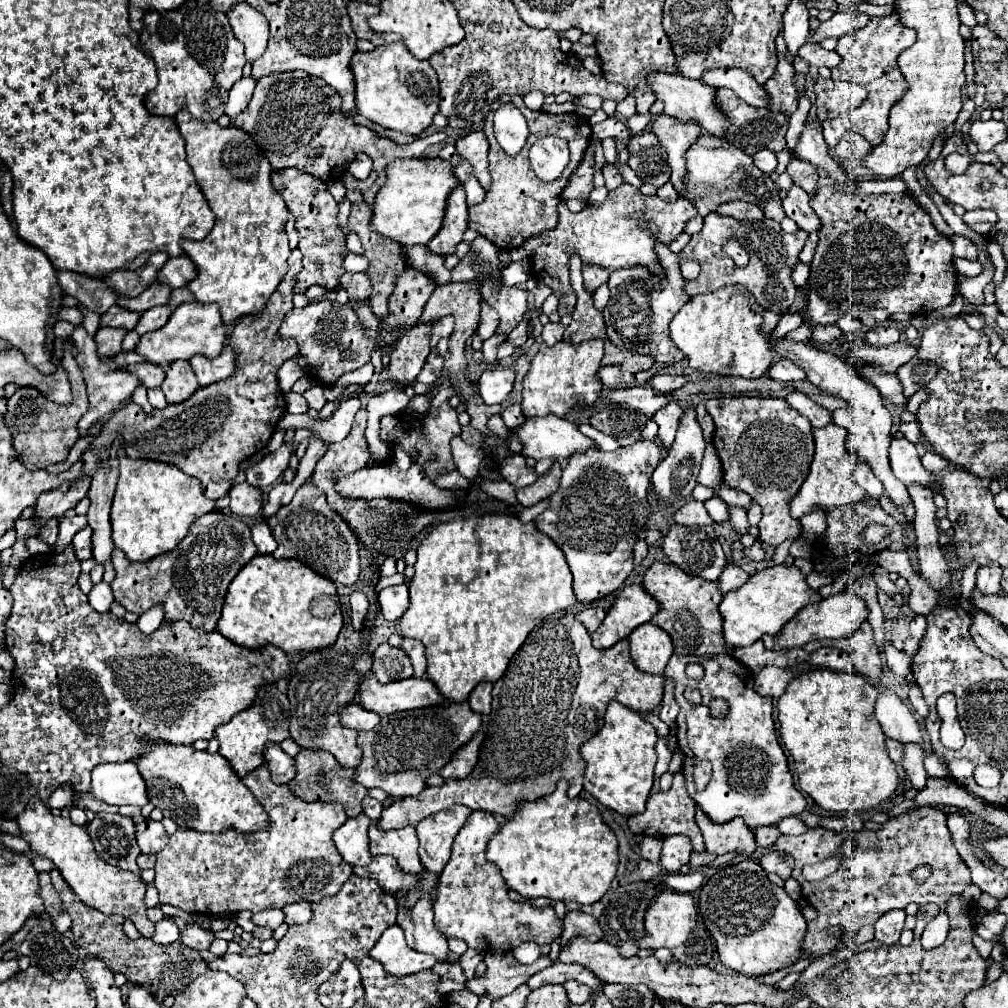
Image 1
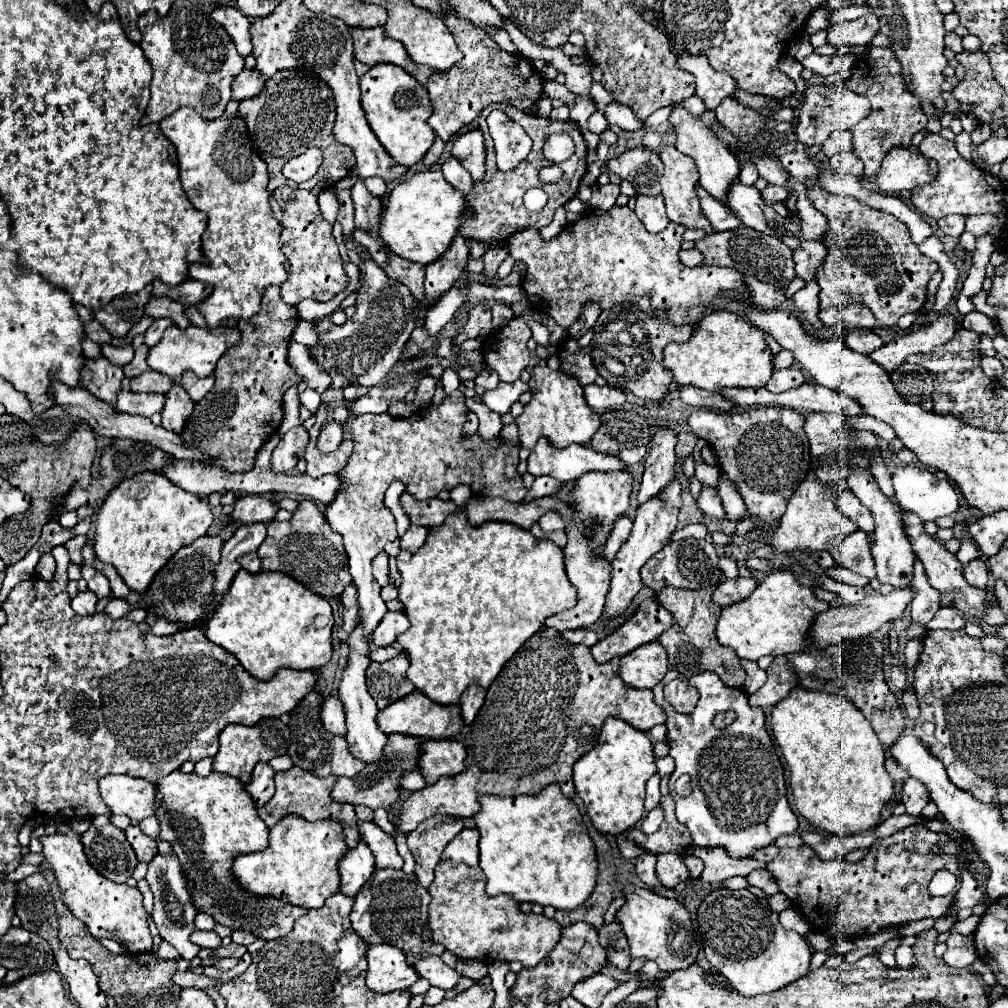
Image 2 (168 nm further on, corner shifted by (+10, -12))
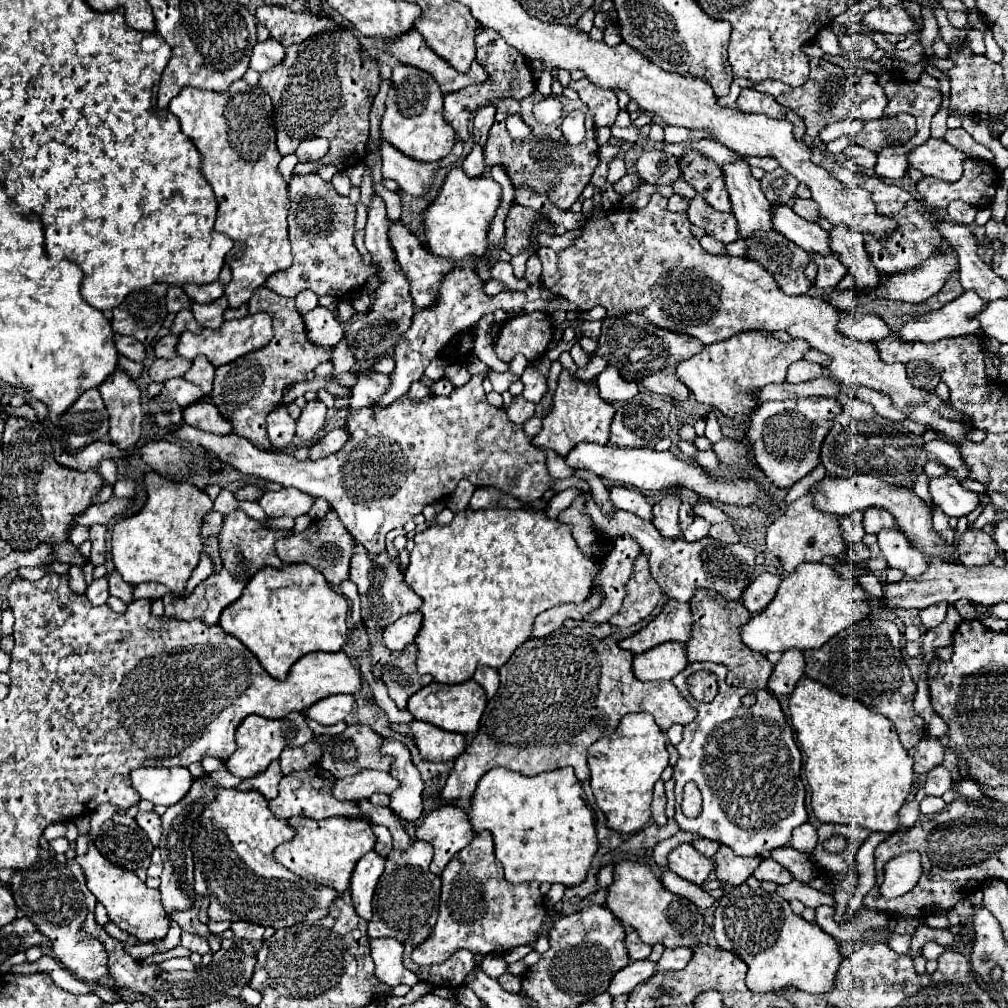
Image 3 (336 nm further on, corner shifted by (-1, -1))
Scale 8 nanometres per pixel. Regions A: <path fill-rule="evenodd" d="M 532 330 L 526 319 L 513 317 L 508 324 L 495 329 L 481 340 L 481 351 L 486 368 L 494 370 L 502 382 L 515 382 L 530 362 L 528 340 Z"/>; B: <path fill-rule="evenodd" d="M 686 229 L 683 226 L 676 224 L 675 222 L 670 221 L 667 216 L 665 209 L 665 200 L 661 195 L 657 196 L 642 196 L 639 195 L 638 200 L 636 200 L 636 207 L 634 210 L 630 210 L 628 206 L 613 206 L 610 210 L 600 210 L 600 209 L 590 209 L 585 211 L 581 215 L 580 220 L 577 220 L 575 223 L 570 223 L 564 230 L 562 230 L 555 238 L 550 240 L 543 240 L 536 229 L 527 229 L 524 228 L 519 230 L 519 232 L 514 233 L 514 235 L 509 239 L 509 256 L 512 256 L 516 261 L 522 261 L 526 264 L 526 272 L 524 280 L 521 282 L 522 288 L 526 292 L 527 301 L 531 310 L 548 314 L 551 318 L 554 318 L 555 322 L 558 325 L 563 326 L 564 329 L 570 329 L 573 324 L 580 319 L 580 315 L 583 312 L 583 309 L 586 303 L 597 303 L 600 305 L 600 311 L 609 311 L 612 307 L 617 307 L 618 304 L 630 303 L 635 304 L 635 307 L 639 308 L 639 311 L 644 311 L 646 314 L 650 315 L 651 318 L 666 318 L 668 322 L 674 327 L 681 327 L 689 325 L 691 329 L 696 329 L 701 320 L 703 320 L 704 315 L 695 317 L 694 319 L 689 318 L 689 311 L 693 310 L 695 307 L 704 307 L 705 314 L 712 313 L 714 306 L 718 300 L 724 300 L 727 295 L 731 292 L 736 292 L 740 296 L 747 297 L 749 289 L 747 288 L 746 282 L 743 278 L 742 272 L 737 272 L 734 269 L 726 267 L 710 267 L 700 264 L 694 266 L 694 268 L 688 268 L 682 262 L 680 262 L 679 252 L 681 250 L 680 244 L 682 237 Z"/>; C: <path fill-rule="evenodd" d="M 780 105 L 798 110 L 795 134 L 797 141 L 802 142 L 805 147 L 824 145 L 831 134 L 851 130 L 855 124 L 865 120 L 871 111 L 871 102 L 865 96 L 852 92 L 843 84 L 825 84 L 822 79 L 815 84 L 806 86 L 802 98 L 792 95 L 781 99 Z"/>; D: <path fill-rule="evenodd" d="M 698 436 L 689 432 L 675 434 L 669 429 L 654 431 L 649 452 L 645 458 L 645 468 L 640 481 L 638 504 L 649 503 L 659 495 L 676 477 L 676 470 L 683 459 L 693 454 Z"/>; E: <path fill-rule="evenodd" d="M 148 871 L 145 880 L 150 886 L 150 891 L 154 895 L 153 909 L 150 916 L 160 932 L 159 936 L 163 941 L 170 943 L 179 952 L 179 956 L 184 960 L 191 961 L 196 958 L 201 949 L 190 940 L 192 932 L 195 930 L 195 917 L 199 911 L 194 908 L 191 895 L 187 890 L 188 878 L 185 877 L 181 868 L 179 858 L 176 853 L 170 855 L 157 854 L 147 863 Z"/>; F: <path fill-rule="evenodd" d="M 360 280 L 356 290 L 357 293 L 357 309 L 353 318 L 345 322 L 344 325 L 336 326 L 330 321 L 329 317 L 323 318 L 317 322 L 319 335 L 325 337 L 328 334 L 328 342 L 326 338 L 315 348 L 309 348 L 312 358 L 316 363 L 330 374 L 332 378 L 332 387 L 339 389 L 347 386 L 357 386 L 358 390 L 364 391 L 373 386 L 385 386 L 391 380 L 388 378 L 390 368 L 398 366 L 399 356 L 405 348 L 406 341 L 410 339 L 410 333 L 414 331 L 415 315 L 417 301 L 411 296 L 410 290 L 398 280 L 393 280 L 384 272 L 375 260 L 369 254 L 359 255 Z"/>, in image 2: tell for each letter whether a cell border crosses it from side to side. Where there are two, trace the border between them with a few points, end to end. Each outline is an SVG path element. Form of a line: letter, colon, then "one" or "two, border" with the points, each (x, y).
A: one
B: two, border (635, 210), (639, 220), (652, 232), (661, 231), (670, 221)
C: one
D: two, border (677, 435), (674, 452), (676, 461), (679, 464)
E: one
F: one

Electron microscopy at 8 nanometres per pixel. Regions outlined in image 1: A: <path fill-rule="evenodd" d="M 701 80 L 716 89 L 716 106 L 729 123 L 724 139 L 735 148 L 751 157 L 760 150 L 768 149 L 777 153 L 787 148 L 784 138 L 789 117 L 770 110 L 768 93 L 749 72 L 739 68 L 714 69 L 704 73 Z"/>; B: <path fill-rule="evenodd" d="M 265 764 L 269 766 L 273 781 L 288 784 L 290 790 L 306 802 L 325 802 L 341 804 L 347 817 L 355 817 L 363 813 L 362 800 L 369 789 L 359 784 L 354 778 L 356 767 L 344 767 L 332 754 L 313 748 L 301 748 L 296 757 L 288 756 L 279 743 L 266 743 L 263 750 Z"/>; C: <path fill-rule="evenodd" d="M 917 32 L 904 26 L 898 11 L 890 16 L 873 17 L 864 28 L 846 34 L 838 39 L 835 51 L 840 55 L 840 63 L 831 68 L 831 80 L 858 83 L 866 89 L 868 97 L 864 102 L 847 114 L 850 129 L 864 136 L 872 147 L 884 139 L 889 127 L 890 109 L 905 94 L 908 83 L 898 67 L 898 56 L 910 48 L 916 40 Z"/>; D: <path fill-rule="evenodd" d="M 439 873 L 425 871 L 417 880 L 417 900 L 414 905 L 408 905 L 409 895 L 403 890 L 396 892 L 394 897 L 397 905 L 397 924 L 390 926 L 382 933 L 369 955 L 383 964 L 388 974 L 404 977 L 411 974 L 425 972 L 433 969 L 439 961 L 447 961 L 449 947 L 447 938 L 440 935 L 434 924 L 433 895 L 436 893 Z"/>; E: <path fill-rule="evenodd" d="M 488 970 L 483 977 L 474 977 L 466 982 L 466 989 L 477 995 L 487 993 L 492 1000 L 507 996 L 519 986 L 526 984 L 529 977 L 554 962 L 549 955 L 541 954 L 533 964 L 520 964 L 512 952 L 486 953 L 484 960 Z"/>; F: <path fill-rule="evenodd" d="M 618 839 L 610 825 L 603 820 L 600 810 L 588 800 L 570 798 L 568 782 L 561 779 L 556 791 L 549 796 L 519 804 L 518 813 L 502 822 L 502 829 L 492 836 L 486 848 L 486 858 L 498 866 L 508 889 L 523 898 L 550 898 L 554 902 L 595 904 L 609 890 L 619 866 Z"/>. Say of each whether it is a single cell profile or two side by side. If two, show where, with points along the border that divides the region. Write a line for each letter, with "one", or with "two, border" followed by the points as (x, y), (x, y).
A: two, border (716, 89), (727, 87), (750, 105), (769, 107)
B: two, border (295, 757), (295, 775), (288, 784)
C: one
D: two, border (397, 923), (409, 947), (431, 953), (437, 960)
E: one
F: one

